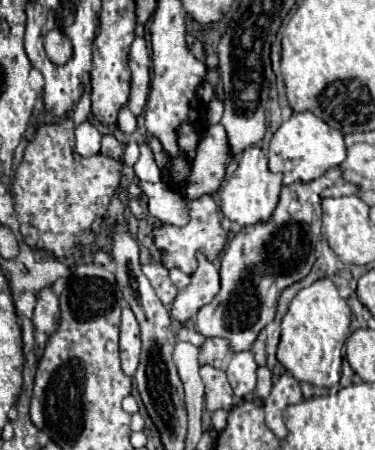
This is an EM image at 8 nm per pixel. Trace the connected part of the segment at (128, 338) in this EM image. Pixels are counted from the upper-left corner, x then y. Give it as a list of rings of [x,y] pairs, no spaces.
[[[122,309],[122,325],[120,325],[120,359],[122,371],[132,377],[138,369],[140,361],[140,329],[136,325],[136,317],[132,309]]]

